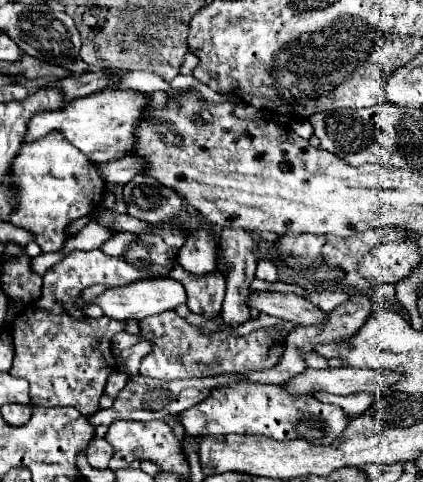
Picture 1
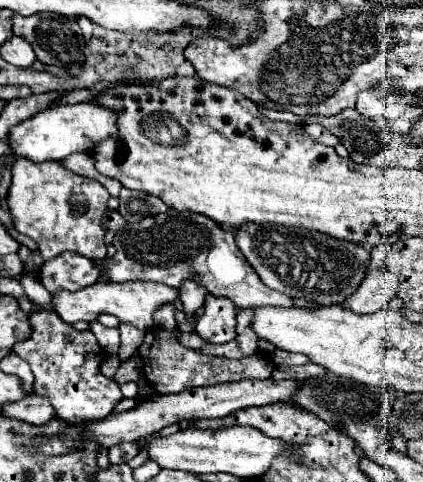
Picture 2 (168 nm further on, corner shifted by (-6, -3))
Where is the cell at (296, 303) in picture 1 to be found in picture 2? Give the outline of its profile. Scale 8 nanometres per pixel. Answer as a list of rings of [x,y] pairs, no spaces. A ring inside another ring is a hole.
[[[169,209],[169,211],[159,213],[155,217],[147,217],[147,219],[139,221],[139,223],[129,223],[125,229],[115,233],[113,245],[115,245],[117,253],[109,261],[109,271],[107,271],[109,281],[123,283],[123,281],[141,279],[141,281],[165,283],[169,287],[179,289],[185,279],[197,277],[197,281],[201,281],[207,287],[209,293],[213,293],[217,297],[229,297],[239,309],[261,307],[261,305],[295,307],[295,301],[291,297],[285,297],[283,293],[279,293],[279,291],[263,285],[263,281],[259,281],[259,275],[253,271],[249,261],[239,251],[239,247],[235,243],[235,237],[233,237],[233,233],[229,229],[223,229],[223,227],[215,225],[215,221],[211,221],[209,217],[203,217],[199,213]]]

